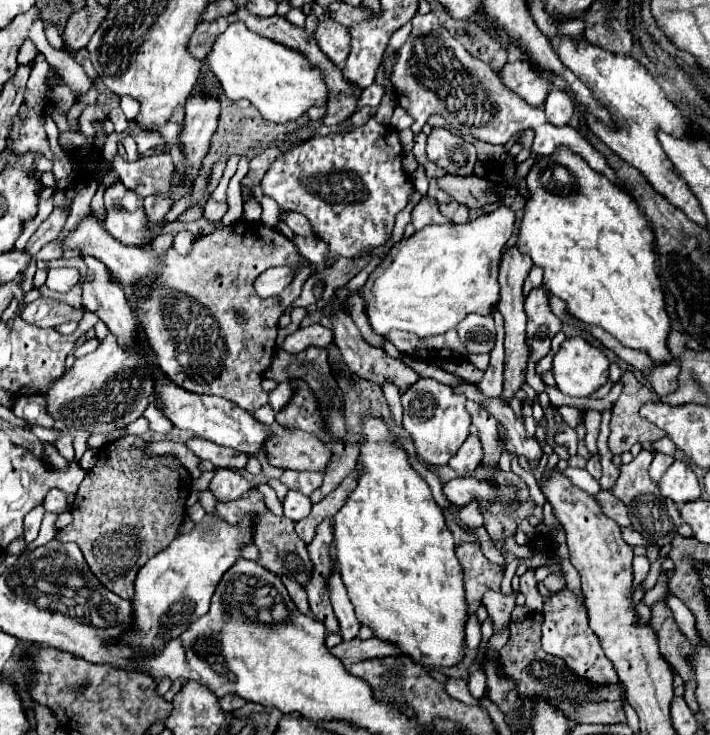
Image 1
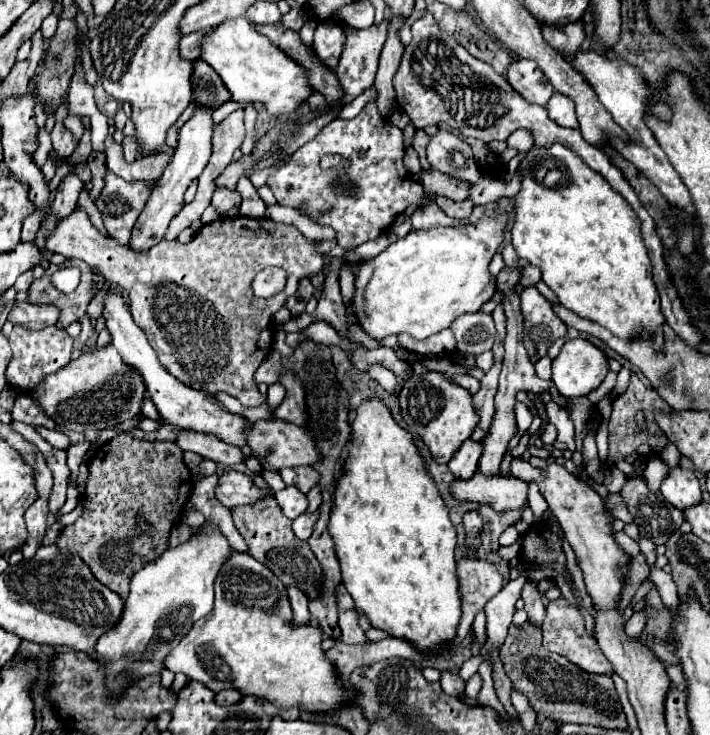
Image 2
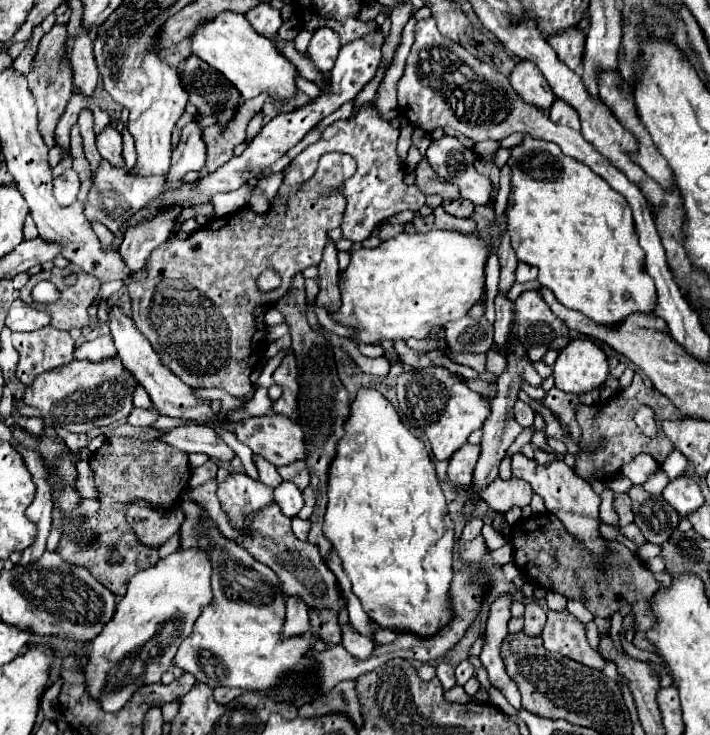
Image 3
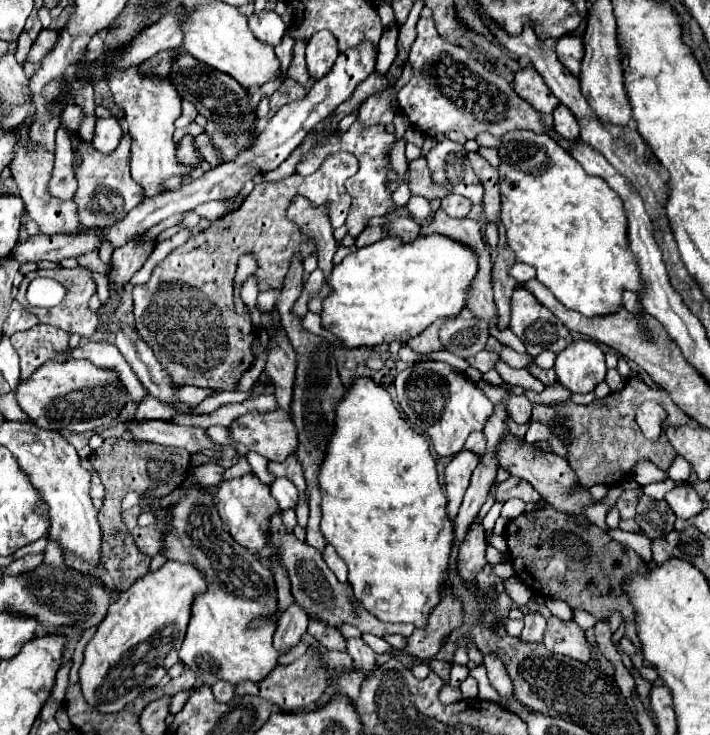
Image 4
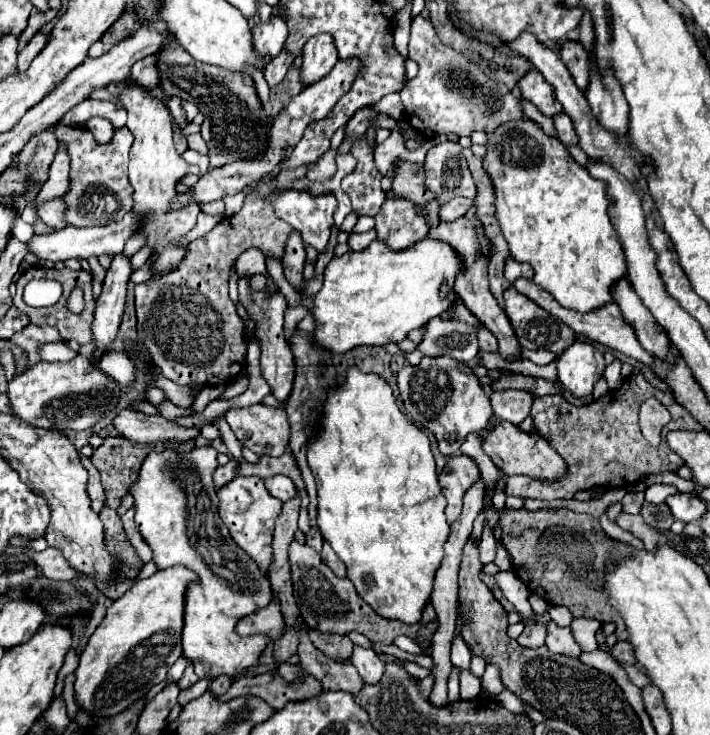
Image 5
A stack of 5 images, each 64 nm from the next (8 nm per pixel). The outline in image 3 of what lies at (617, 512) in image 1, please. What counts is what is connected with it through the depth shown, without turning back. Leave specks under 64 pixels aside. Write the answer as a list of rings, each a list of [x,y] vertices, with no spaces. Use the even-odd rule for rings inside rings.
[[[618,494],[614,498],[614,510],[618,512],[620,518],[620,526],[626,526],[634,520],[634,512],[632,512],[632,500],[628,494]]]

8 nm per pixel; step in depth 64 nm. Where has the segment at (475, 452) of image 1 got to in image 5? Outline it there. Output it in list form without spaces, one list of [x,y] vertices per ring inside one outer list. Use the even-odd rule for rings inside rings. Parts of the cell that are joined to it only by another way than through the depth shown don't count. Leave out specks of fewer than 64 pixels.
[[[460,454],[446,462],[442,472],[438,474],[438,482],[440,482],[442,494],[448,500],[448,506],[446,506],[448,524],[458,520],[462,512],[462,498],[468,492],[468,488],[478,480],[480,480],[480,470],[470,456]]]

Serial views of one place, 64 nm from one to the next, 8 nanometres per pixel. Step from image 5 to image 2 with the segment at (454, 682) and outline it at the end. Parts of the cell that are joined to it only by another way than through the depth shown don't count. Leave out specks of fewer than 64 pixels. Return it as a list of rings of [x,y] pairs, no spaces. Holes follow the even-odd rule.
[[[478,654],[475,657],[472,657],[468,661],[466,661],[459,671],[459,676],[467,681],[470,677],[472,677],[475,673],[478,672],[479,665],[483,662],[482,656]]]

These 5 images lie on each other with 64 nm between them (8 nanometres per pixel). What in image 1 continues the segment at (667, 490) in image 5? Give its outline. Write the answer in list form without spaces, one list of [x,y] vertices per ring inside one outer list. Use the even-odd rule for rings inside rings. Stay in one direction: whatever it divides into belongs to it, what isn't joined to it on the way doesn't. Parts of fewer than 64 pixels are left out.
[[[658,452],[654,454],[654,460],[652,460],[650,468],[648,468],[648,474],[650,474],[650,478],[652,478],[654,484],[660,482],[662,474],[672,466],[672,462],[674,462],[672,456],[664,456],[664,454],[658,454]]]

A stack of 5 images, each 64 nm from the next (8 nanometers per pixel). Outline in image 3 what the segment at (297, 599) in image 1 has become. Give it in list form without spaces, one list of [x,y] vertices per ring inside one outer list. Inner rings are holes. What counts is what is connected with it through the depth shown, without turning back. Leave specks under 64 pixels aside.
[[[288,596],[286,598],[286,618],[284,618],[284,626],[280,632],[282,640],[294,638],[294,636],[302,636],[310,630],[308,624],[308,608],[302,600],[296,600],[296,596]]]

